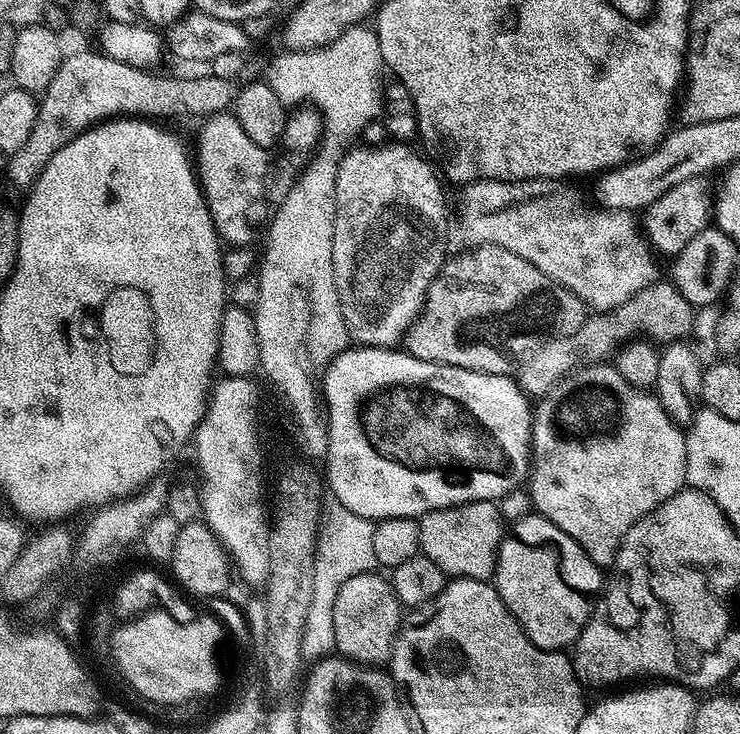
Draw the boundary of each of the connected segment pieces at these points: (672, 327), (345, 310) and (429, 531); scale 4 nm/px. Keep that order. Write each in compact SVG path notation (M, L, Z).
M657 282L638 290L626 302L622 302L617 308L611 308L609 312L596 312L589 315L582 326L574 334L566 334L566 338L554 338L546 342L541 348L536 349L531 356L527 357L519 365L518 383L522 392L528 393L529 397L539 398L546 395L552 385L565 380L573 372L579 372L581 368L588 367L589 364L603 364L611 361L617 355L618 349L629 342L636 342L643 338L656 346L665 346L676 341L687 341L688 335L692 332L692 323L695 322L694 305L692 305L671 282Z
M389 142L379 147L361 146L353 147L344 153L338 165L336 175L336 213L334 214L334 286L338 290L338 302L342 306L342 318L346 322L346 330L349 337L357 345L366 348L392 348L405 339L408 329L418 319L424 309L424 299L428 297L428 291L432 283L436 281L436 275L449 259L448 252L448 204L444 201L444 188L440 185L441 177L437 169L427 159L423 160L418 153L404 142Z
M475 500L469 504L455 504L442 510L430 510L418 520L422 555L430 558L430 562L441 568L448 578L491 581L505 531L506 524L500 515L499 503L491 500Z

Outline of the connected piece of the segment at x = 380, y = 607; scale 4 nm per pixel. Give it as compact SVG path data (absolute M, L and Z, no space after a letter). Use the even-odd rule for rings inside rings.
M375 571L354 574L350 582L342 582L338 598L334 598L335 651L355 664L384 666L392 659L392 644L402 623L402 605L391 583Z

